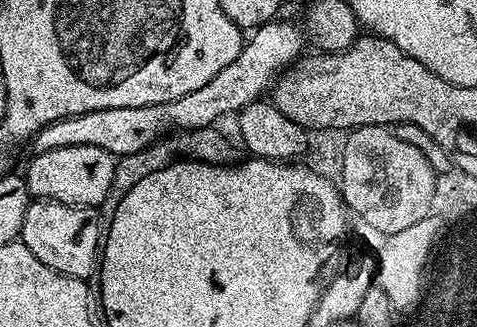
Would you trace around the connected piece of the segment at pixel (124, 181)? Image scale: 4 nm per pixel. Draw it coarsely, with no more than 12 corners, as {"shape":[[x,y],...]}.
{"shape":[[216,126],[174,132],[117,159],[98,207],[109,230],[144,177],[185,158],[230,166],[240,146]]}

